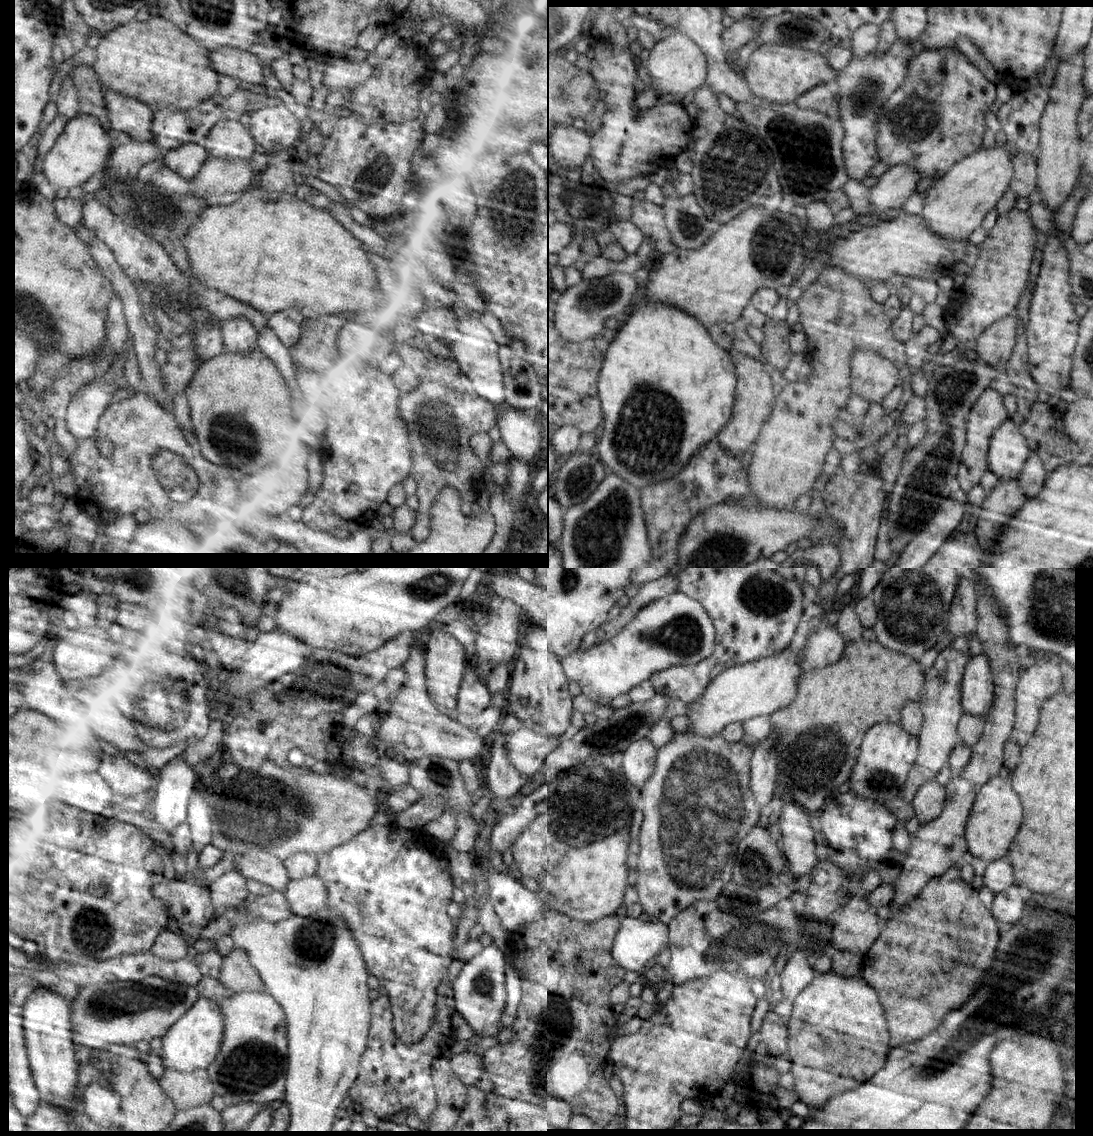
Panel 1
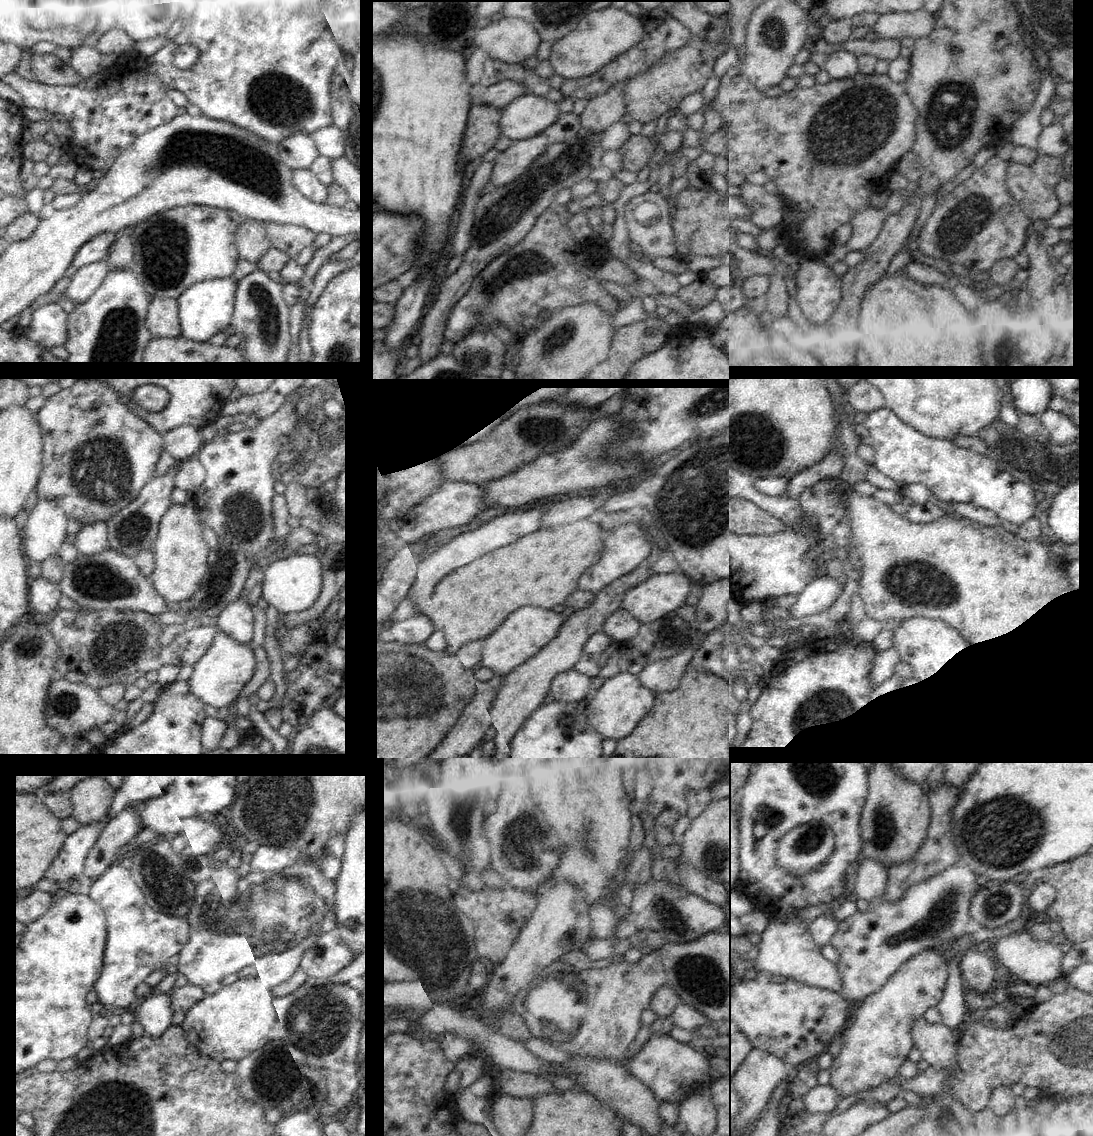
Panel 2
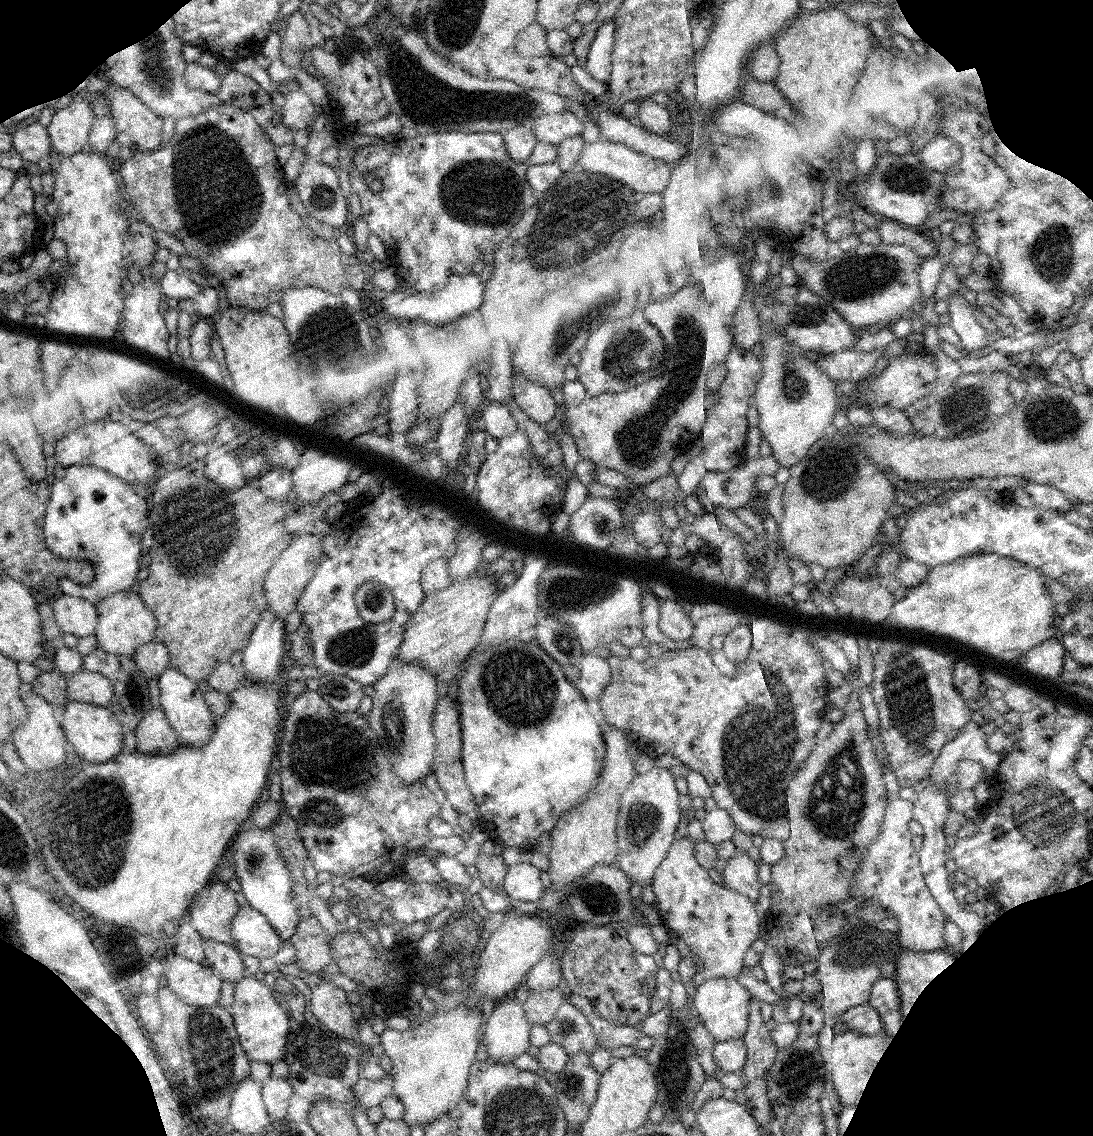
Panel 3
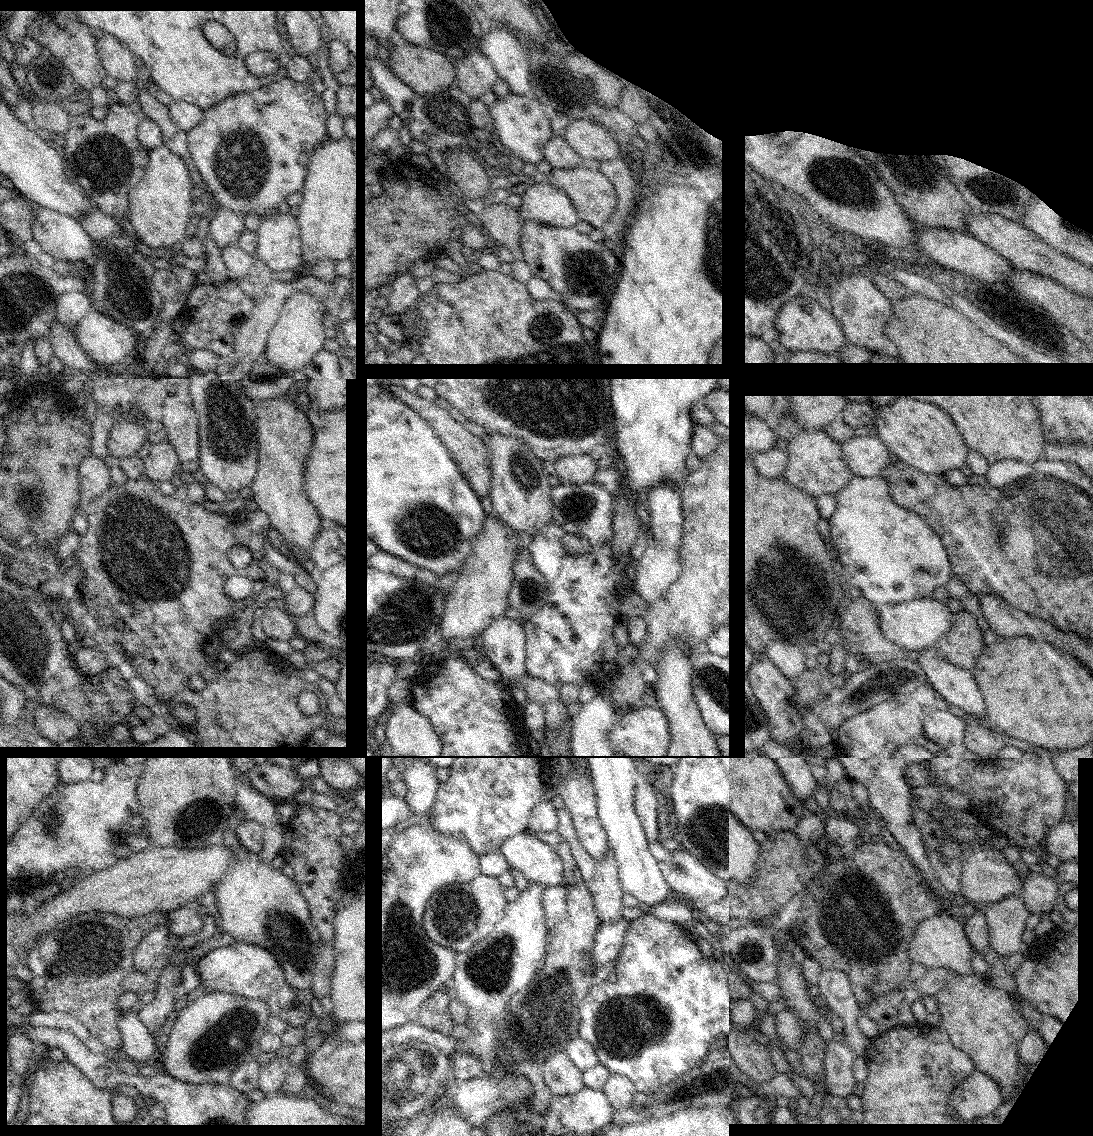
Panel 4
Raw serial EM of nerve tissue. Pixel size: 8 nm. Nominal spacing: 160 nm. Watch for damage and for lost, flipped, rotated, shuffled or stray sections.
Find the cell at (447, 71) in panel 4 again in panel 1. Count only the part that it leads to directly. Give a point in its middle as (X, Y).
(1058, 163)

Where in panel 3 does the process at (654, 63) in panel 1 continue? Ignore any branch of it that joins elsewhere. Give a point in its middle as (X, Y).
(723, 1007)

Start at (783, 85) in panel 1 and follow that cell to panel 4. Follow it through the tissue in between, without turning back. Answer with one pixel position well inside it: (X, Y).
(161, 206)

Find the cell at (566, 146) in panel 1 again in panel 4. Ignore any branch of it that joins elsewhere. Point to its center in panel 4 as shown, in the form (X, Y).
(125, 440)

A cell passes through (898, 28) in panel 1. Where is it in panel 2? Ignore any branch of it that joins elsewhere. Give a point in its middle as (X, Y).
(184, 442)

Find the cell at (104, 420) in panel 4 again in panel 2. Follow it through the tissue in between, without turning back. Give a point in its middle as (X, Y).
(168, 745)

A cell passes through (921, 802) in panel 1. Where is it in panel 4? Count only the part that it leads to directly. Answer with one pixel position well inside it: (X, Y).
(864, 457)

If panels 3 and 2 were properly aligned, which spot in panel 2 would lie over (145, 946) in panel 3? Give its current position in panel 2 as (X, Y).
(448, 54)

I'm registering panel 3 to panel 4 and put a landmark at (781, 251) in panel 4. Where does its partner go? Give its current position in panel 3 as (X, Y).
(87, 811)

